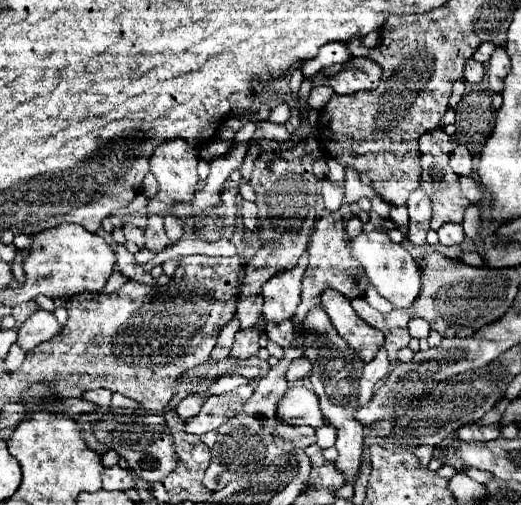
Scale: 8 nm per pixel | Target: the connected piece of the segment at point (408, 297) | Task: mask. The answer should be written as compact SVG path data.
M360 231L356 237L348 237L348 249L352 251L354 259L358 259L362 263L364 273L370 279L370 283L378 289L378 293L382 297L386 297L398 309L408 307L416 299L416 295L419 295L420 269L422 261L428 257L431 251L430 247L431 245L428 243L421 246L414 245L414 251L413 249L409 251L404 248L403 243L390 241L390 237L380 231L370 231L370 233Z

